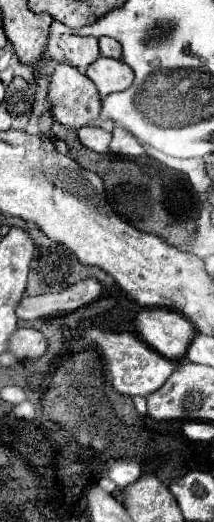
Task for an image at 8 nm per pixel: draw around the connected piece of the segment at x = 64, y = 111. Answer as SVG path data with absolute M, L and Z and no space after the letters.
M58 63L54 67L48 103L54 119L74 129L88 125L100 115L100 95L96 85L68 63Z

